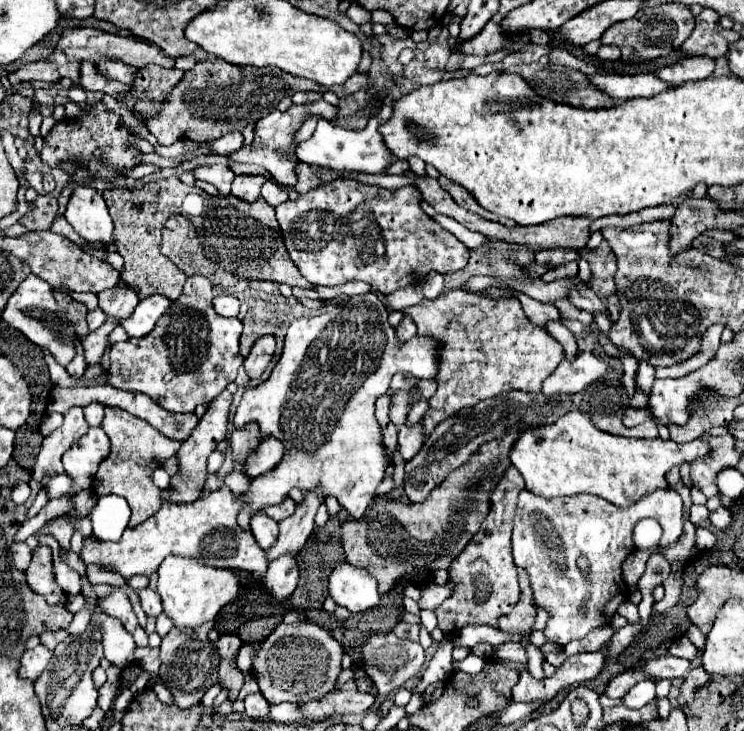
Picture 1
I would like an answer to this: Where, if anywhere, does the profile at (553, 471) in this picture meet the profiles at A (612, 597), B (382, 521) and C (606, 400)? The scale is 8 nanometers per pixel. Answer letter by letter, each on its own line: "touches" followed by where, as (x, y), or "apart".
A: touches (594, 494)
B: touches (513, 445)
C: touches (596, 426)

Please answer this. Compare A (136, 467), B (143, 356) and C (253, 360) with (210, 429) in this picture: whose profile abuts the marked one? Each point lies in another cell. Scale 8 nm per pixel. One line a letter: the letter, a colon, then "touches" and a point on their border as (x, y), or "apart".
A: touches (179, 448)
B: touches (217, 395)
C: apart

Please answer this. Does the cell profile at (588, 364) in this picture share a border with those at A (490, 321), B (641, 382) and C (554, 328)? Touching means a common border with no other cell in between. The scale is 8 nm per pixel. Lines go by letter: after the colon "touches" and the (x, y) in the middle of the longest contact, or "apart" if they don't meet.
A: touches (550, 374)
B: apart
C: touches (573, 357)

